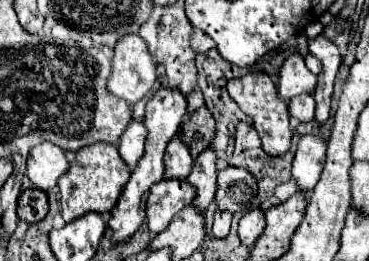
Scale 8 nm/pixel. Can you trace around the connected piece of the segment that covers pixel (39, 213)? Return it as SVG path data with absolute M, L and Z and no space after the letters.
M26 189L18 197L18 219L26 223L38 223L48 213L48 197L40 189Z

